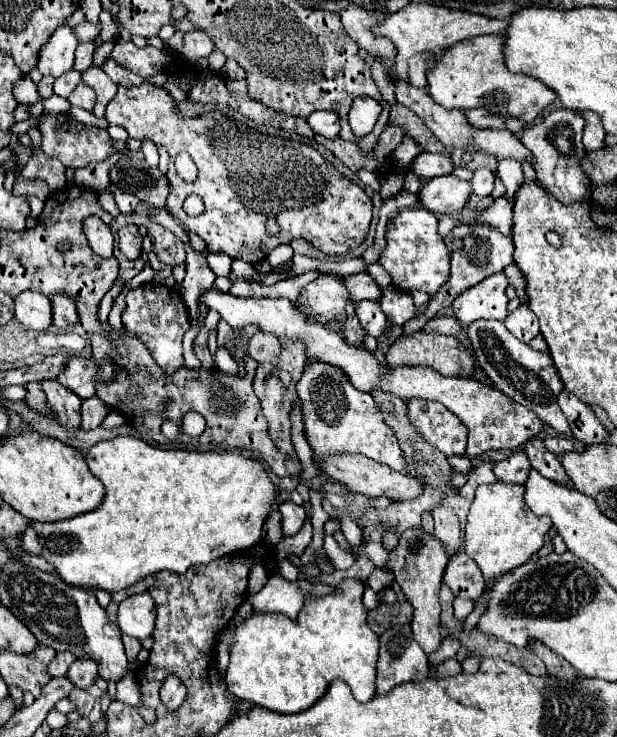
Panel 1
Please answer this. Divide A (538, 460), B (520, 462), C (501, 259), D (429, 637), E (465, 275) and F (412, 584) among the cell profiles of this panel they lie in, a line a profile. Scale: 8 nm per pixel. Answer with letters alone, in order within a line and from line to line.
A
B
C E
D F

